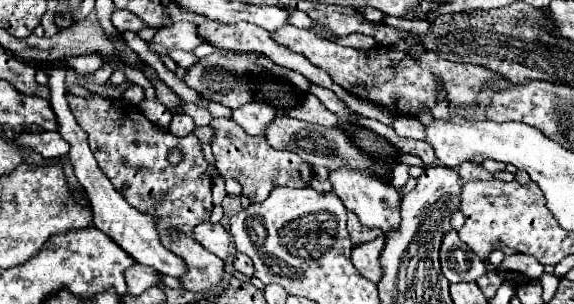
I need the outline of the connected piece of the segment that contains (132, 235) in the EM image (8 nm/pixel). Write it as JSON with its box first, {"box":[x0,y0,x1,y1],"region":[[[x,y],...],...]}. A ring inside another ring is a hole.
{"box":[45,66,185,278],"region":[[[49,66],[49,68],[45,68],[45,74],[49,76],[49,82],[47,82],[47,88],[51,92],[49,104],[51,104],[53,112],[55,112],[55,118],[57,118],[57,124],[59,124],[59,134],[71,146],[69,158],[71,158],[71,164],[75,168],[75,176],[77,176],[79,184],[85,188],[87,200],[91,204],[95,228],[99,228],[101,232],[105,232],[135,262],[145,264],[145,266],[151,266],[153,270],[157,270],[161,274],[167,274],[167,276],[175,276],[175,278],[183,276],[183,272],[185,272],[183,260],[179,260],[179,256],[171,256],[171,252],[167,252],[167,248],[163,248],[161,242],[159,242],[159,234],[155,230],[157,218],[155,216],[149,216],[149,214],[143,214],[143,212],[135,210],[133,206],[129,206],[127,200],[123,200],[123,196],[111,186],[111,182],[107,180],[107,176],[103,176],[103,172],[99,170],[99,166],[97,166],[97,162],[93,158],[93,152],[91,152],[91,148],[87,144],[87,134],[75,122],[75,118],[73,118],[73,114],[69,110],[67,98],[65,98],[65,92],[67,92],[65,90],[65,74],[67,74],[67,70],[63,66]]]}

